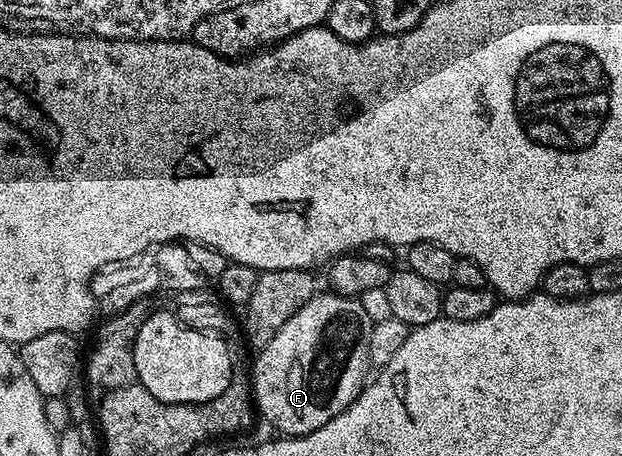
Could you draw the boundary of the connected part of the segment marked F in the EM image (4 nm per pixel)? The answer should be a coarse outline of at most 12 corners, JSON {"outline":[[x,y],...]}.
{"outline":[[313,295],[259,348],[254,407],[322,429],[370,370],[356,297]]}

